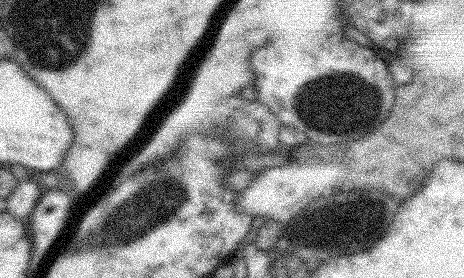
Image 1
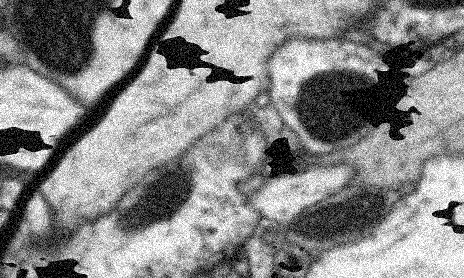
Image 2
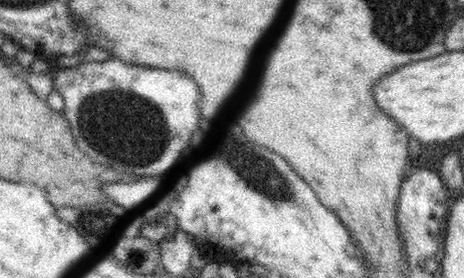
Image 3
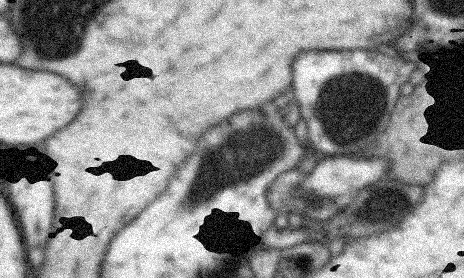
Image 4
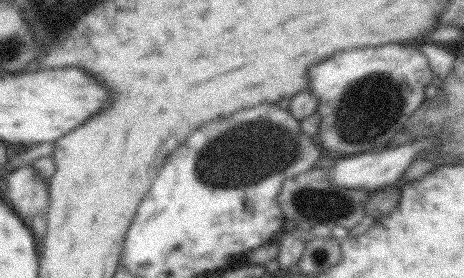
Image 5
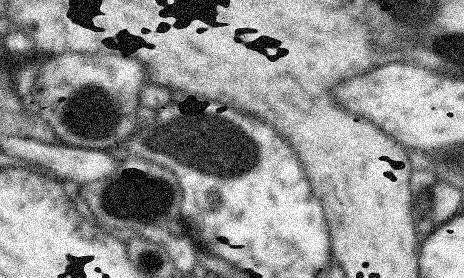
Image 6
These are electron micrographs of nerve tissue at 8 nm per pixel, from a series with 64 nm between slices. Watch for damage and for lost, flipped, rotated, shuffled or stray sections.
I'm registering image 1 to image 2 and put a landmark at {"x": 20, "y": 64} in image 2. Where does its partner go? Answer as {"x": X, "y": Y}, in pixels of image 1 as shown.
{"x": 10, "y": 60}

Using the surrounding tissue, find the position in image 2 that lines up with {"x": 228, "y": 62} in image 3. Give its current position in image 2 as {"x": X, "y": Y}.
{"x": 245, "y": 33}

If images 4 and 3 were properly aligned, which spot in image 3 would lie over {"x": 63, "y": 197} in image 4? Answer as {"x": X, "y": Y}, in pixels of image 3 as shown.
{"x": 393, "y": 200}

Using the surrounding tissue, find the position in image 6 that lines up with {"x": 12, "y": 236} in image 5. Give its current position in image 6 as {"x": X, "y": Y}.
{"x": 449, "y": 240}

